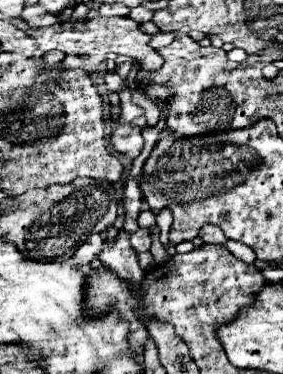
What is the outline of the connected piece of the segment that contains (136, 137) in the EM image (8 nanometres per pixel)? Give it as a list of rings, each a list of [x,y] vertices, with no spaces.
[[[127,123],[127,125],[119,125],[113,133],[111,133],[111,141],[115,151],[135,159],[141,149],[143,149],[143,137],[141,137],[141,129]]]

